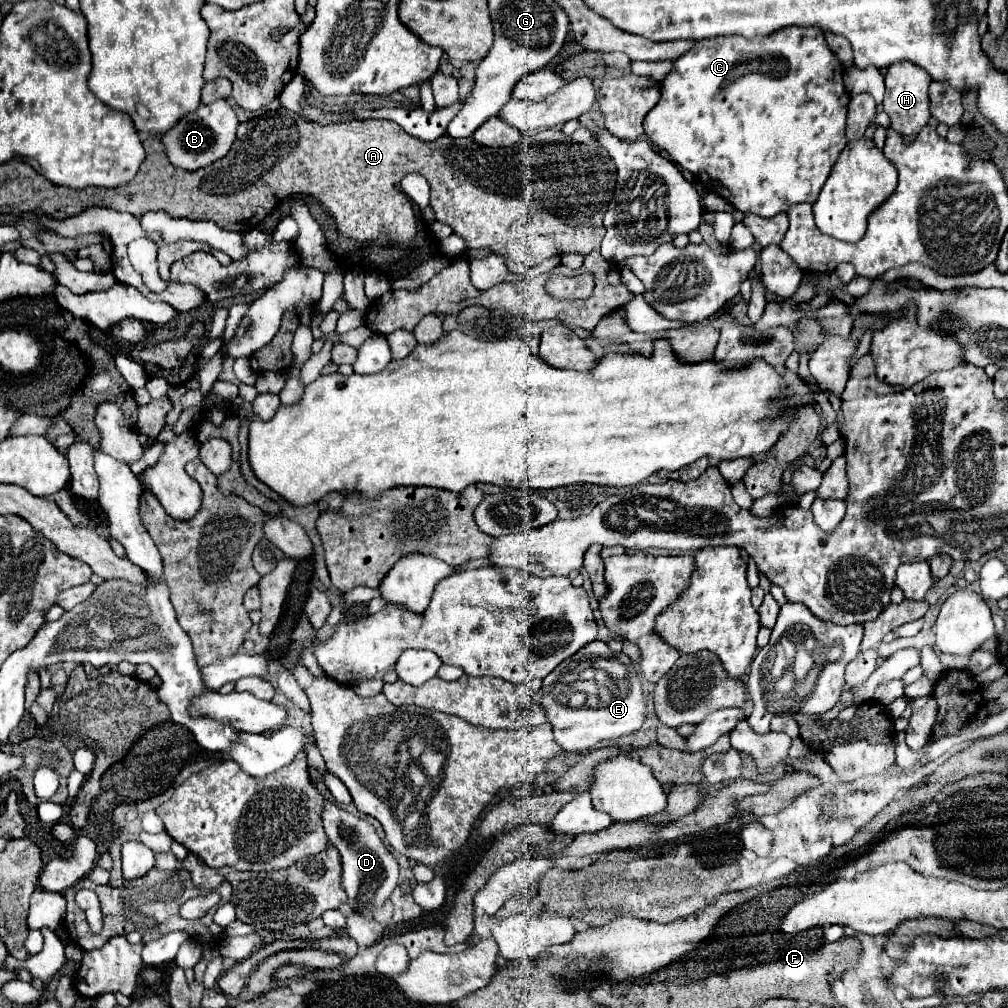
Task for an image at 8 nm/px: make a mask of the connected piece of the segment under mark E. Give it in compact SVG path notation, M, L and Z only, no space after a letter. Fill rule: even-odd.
M592 642L564 660L542 682L542 698L556 742L568 752L594 750L600 742L632 734L642 728L648 704L634 662L624 652L612 652L606 642ZM584 694L584 704L574 706L572 696Z

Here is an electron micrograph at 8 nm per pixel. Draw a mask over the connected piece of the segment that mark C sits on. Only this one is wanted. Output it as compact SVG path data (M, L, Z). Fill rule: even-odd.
M782 28L772 34L772 40L770 38L746 40L744 36L718 36L718 38L710 38L710 40L700 40L700 42L696 42L696 46L690 52L686 52L682 58L674 60L674 72L668 74L666 80L662 80L662 98L648 112L648 116L644 120L644 130L646 130L646 136L652 140L652 144L656 144L660 150L664 150L670 156L670 160L674 160L684 170L698 176L704 184L708 184L708 188L714 194L718 194L724 200L728 200L730 204L734 204L736 210L772 218L776 214L788 212L790 206L794 206L794 204L802 204L802 202L814 204L814 200L818 200L818 192L822 190L826 178L830 176L830 168L838 160L842 148L848 144L846 114L848 114L850 96L842 84L842 76L844 76L844 66L840 64L836 54L828 48L828 44L824 40L824 32L820 28Z

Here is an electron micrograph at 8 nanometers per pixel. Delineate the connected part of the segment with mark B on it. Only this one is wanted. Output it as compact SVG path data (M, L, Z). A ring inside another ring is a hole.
M216 100L208 106L202 104L196 112L184 116L170 132L160 136L160 140L174 166L184 168L184 170L198 170L198 168L204 168L220 158L224 158L230 152L238 124L240 122L238 122L234 110L230 108L230 104L226 100Z

